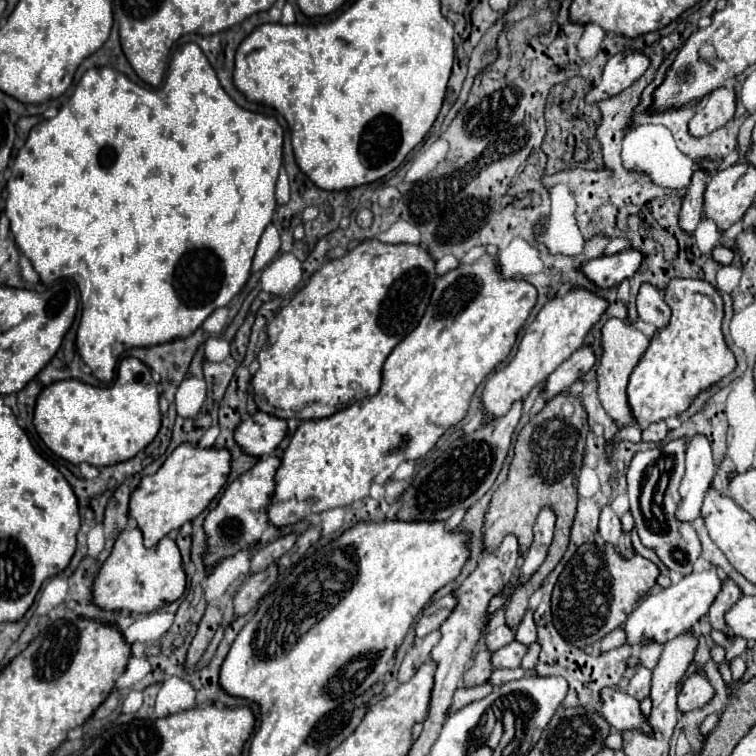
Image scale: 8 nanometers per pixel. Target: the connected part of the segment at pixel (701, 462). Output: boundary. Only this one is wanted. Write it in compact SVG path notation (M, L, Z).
M694 436L686 448L686 474L680 482L678 520L690 522L700 516L702 500L716 474L712 450L704 436Z

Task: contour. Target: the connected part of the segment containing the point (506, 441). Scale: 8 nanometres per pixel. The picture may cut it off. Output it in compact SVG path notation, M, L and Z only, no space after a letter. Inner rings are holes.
M514 402L506 416L498 418L494 426L484 424L480 430L454 440L434 464L422 468L412 484L402 494L402 508L396 512L400 520L448 520L458 508L474 506L494 484L500 468L508 456L512 434L520 422L522 402Z

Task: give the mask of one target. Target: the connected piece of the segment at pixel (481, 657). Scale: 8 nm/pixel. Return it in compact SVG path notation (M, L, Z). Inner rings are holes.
M486 648L476 650L474 660L472 660L472 668L464 674L466 686L478 686L478 684L484 684L490 680L492 672L494 672L494 666L490 664L490 656L492 656L492 652Z

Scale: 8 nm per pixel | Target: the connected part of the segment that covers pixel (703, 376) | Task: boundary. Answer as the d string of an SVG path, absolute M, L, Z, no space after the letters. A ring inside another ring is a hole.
M676 278L666 286L664 298L672 310L672 318L650 342L628 382L628 404L642 428L670 416L680 416L700 392L712 388L736 368L736 358L722 334L724 302L712 284L706 284L706 280Z

